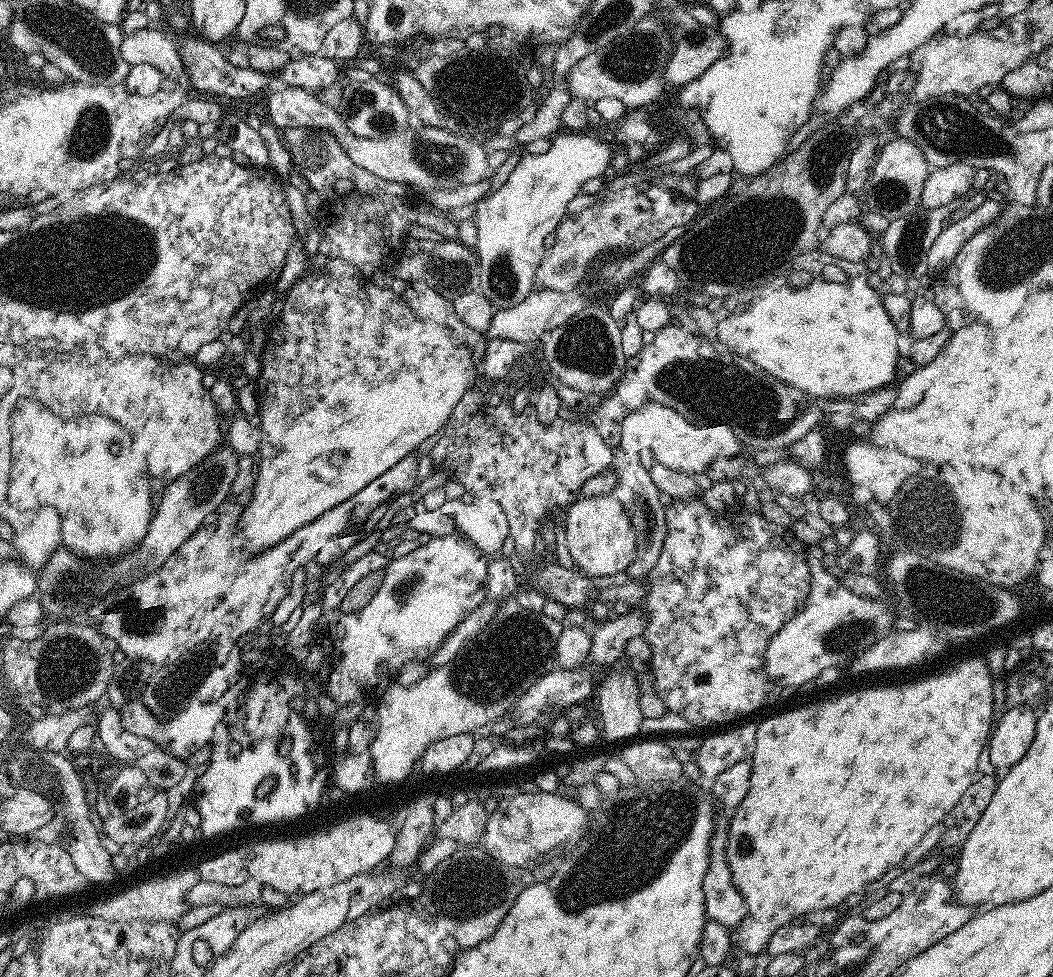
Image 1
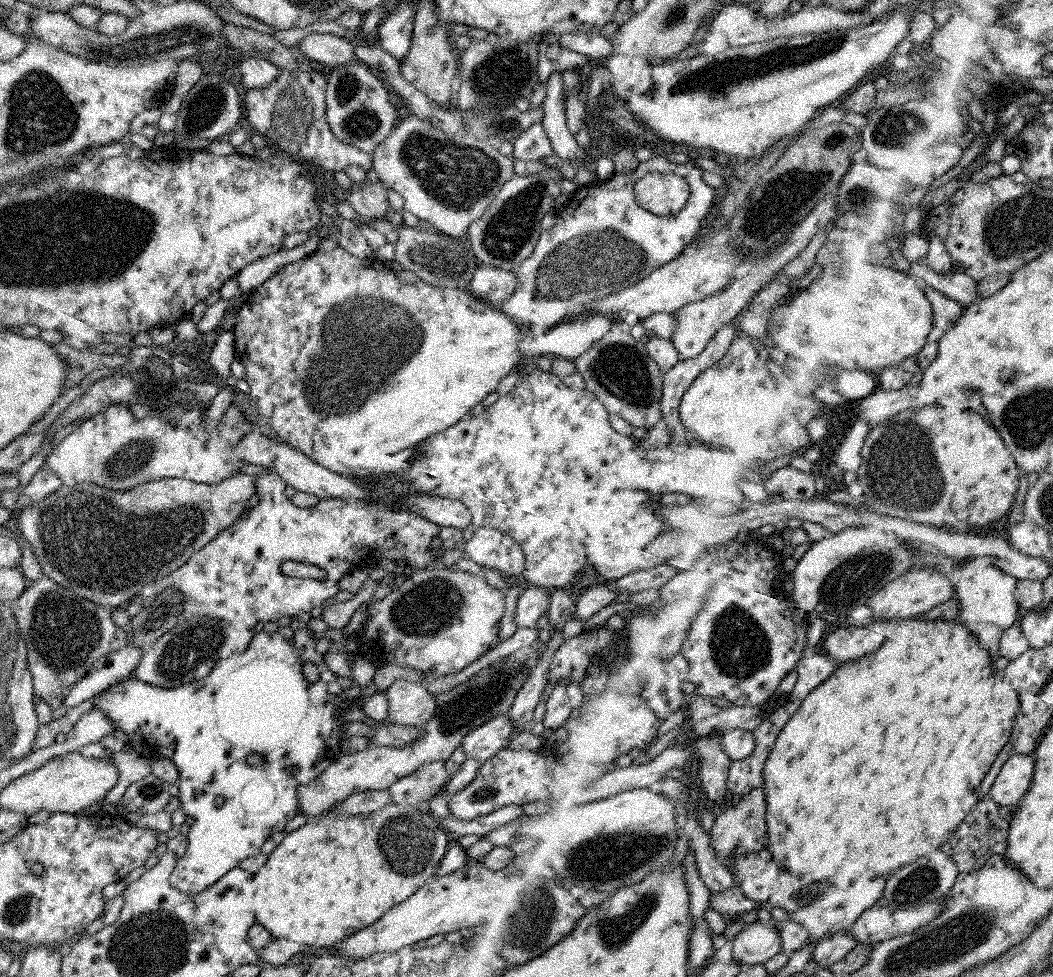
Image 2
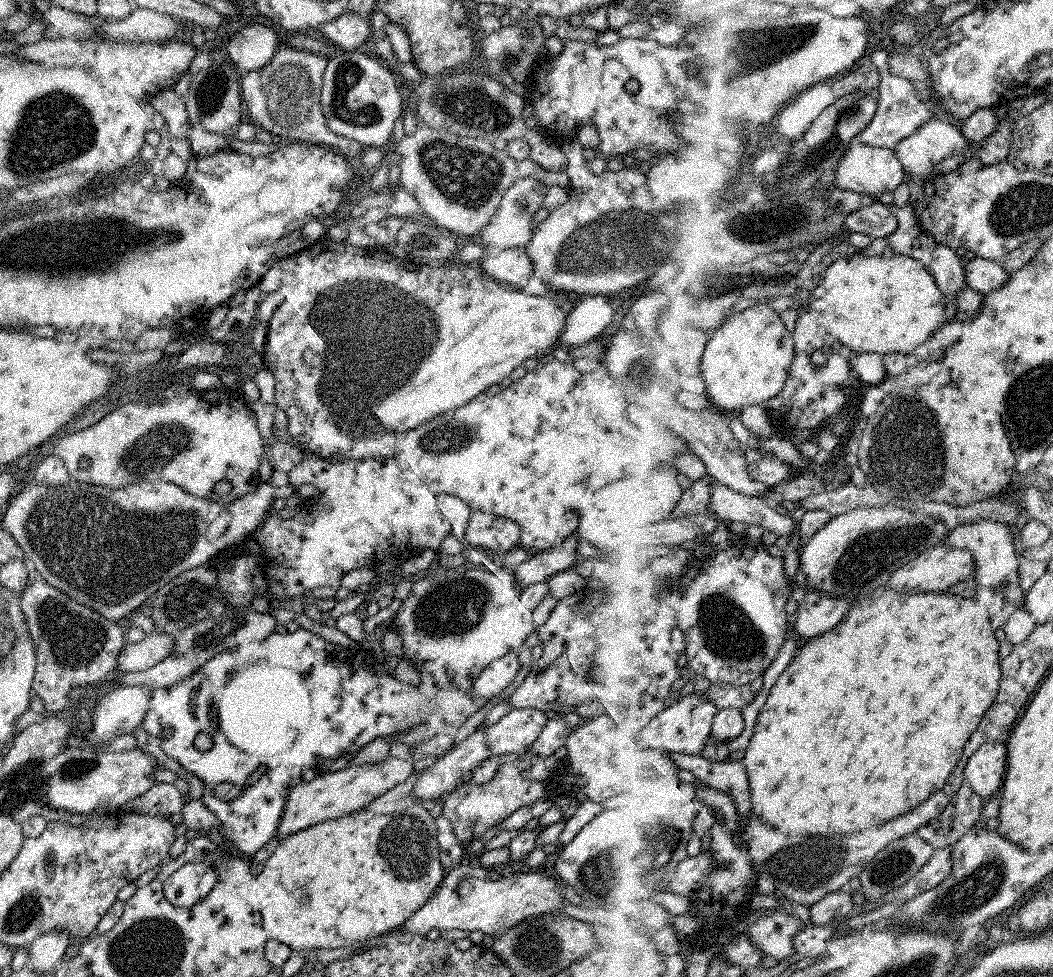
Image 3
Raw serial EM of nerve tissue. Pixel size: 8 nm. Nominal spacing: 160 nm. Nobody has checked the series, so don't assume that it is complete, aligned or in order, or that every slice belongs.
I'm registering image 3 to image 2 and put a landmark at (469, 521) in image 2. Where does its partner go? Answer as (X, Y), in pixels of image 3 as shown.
(450, 505)

